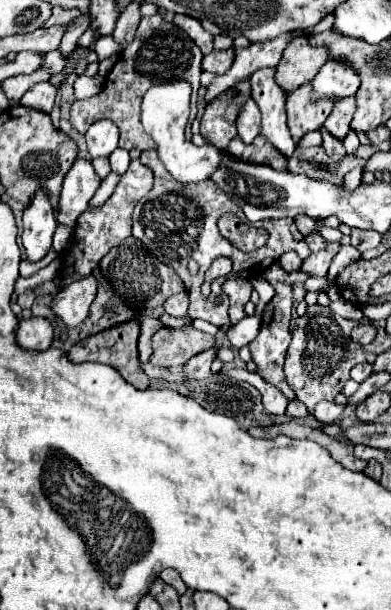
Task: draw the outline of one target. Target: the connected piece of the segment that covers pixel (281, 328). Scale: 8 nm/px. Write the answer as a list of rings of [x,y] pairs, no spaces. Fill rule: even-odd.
[[[273,264],[273,266],[265,272],[265,278],[267,278],[267,282],[275,288],[277,294],[275,294],[273,300],[265,306],[265,310],[263,310],[265,316],[263,316],[263,324],[261,324],[259,336],[249,344],[249,348],[251,348],[253,362],[255,362],[257,373],[261,374],[261,378],[263,378],[265,382],[269,382],[271,386],[279,388],[287,400],[293,400],[295,394],[289,390],[289,384],[285,382],[285,374],[283,374],[283,360],[285,360],[287,346],[289,346],[289,342],[291,342],[291,332],[289,332],[289,320],[291,320],[291,308],[293,308],[291,284],[297,282],[297,280],[307,280],[309,274],[303,274],[303,272],[291,272],[291,274],[287,274],[281,266]],[[267,312],[271,312],[271,320],[267,320]]]

